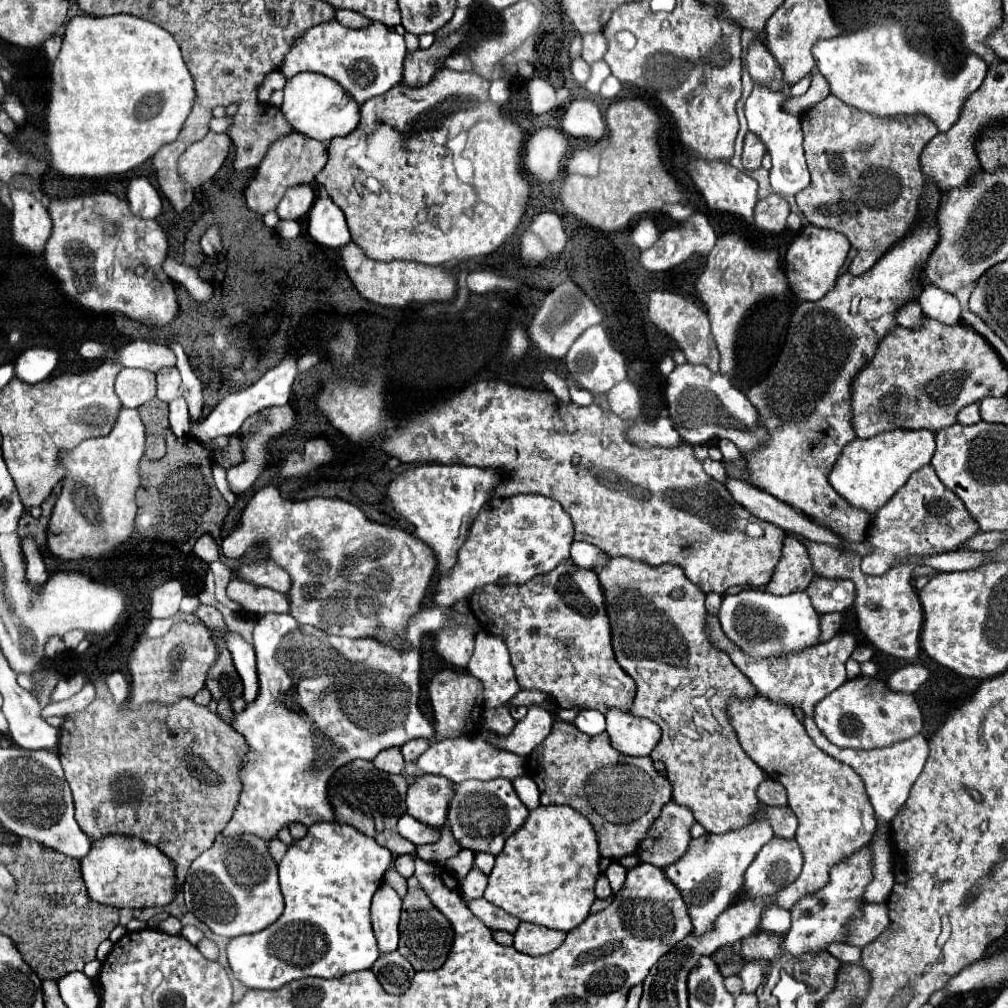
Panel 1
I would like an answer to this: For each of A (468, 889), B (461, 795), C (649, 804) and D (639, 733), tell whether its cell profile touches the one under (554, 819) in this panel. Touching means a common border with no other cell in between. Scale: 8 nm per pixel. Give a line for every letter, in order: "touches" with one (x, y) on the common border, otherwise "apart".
A: touches (486, 886)
B: touches (513, 833)
C: touches (580, 815)
D: apart

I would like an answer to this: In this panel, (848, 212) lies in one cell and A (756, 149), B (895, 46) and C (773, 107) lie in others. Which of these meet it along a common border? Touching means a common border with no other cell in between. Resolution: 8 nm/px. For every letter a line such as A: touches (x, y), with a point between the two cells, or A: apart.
A: apart
B: touches (888, 116)
C: touches (804, 155)

